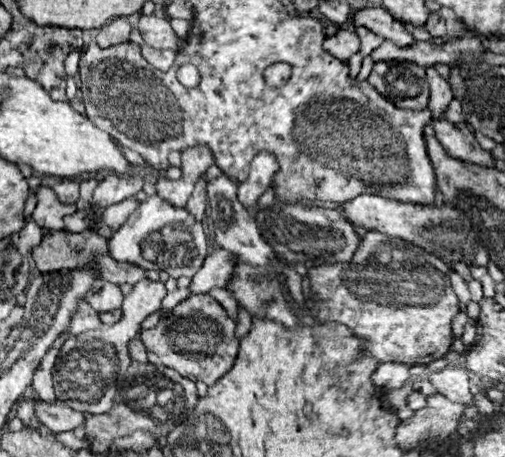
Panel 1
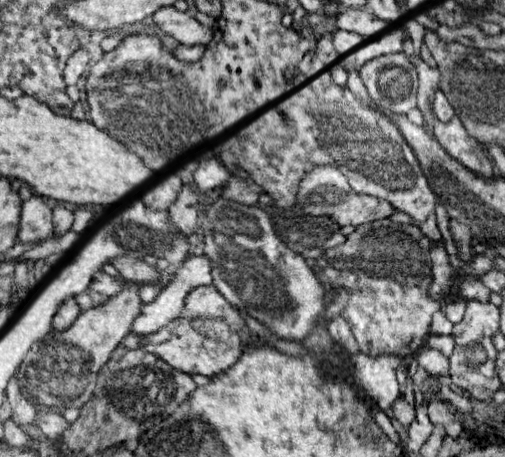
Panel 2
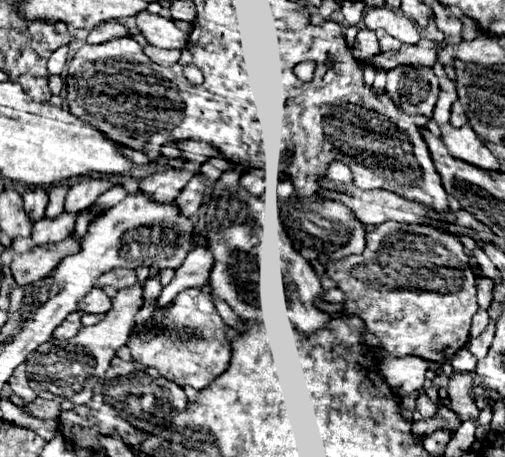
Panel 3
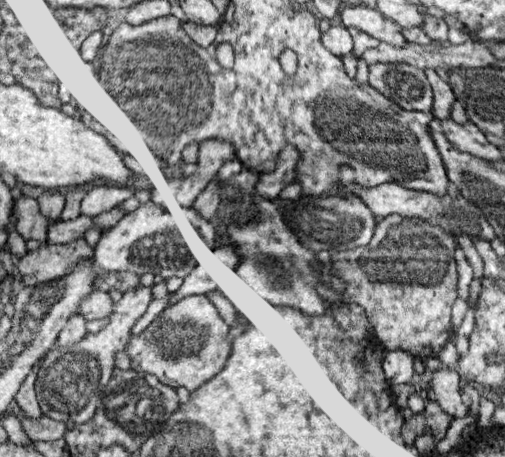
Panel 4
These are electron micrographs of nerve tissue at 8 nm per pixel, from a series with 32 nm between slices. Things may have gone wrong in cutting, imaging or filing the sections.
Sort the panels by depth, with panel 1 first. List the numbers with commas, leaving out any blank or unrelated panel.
1, 4, 3, 2

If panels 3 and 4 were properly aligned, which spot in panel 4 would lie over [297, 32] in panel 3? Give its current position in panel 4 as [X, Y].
[280, 18]

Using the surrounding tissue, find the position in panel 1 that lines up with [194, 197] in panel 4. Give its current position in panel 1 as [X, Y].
[185, 201]

